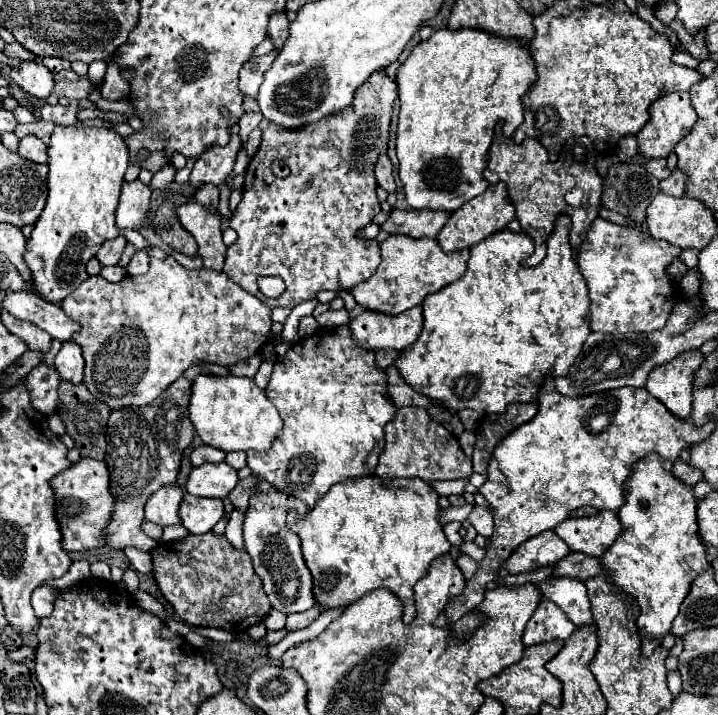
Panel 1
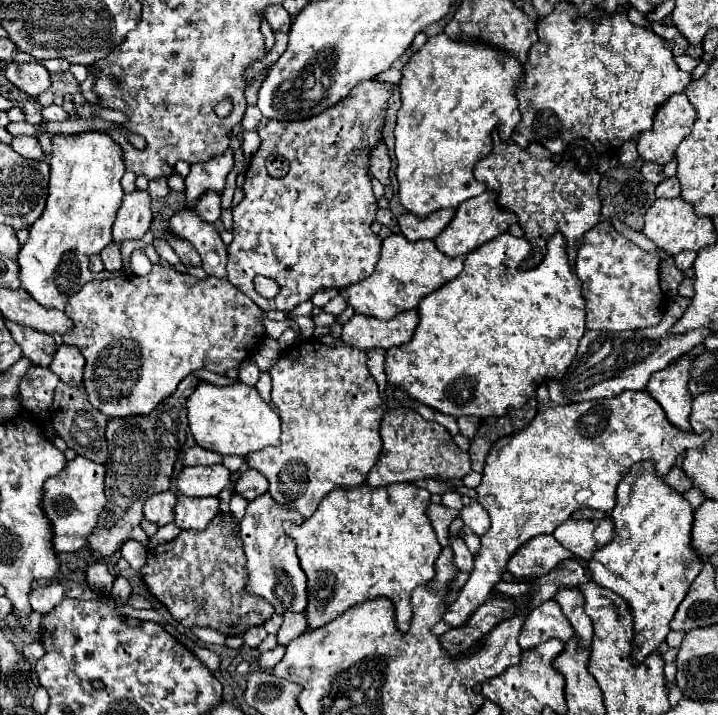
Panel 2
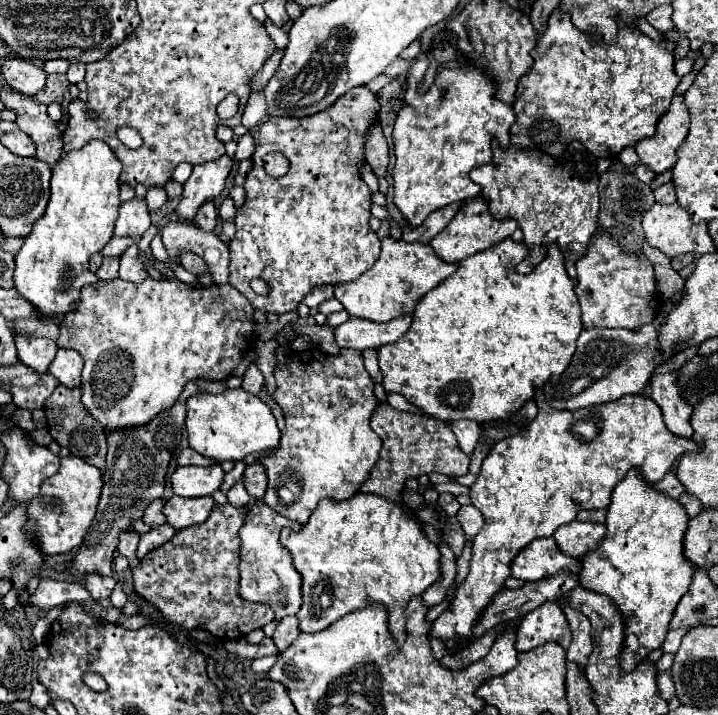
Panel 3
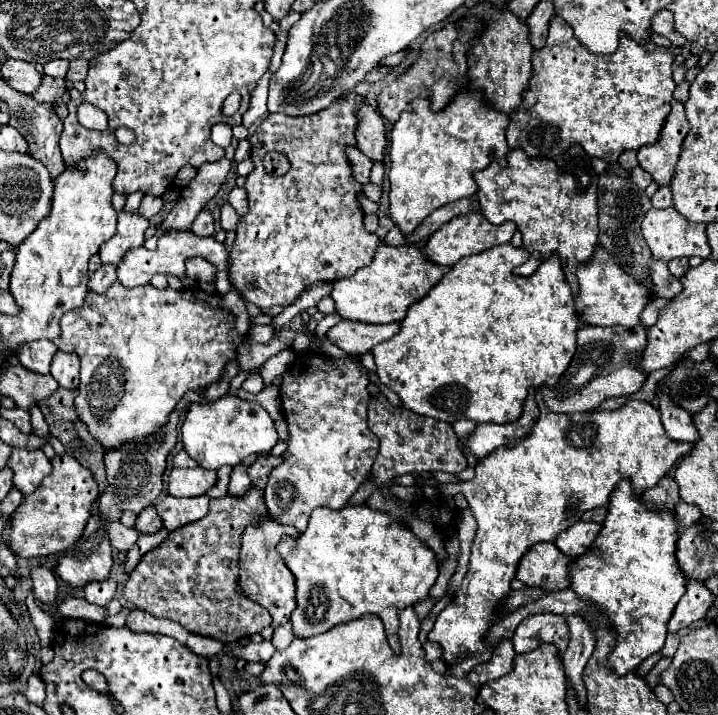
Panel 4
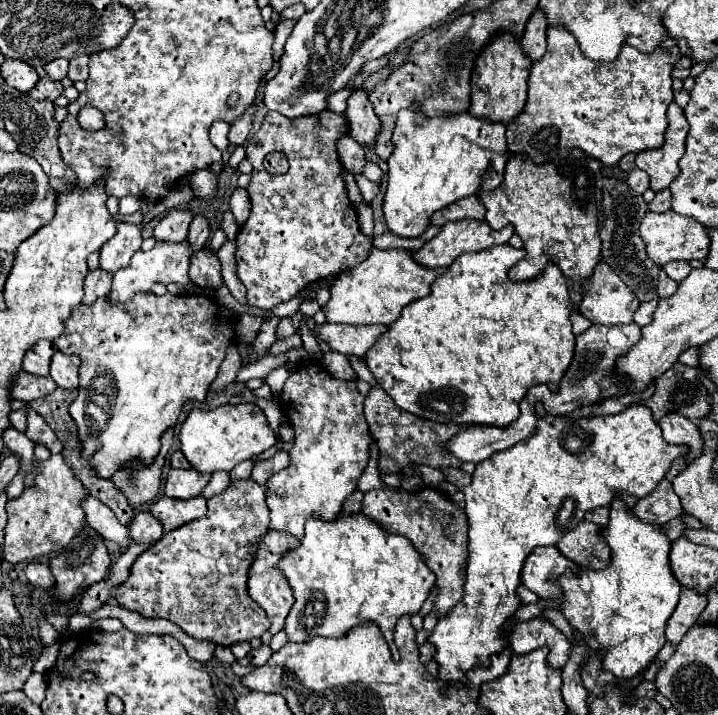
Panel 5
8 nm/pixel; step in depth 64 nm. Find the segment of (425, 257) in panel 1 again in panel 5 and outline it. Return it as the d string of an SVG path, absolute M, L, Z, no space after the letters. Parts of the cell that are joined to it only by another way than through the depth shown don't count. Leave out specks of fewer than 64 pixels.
M370 250L368 258L356 268L340 272L330 286L330 300L322 306L326 322L334 324L392 324L402 308L430 294L430 284L442 270L430 270L416 264L406 250Z

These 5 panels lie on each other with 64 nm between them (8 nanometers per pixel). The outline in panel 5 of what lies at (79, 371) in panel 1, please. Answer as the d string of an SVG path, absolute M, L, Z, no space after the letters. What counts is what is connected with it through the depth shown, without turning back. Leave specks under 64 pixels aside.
M56 352L52 356L50 364L50 376L60 388L78 388L78 368L80 368L80 358L78 356L66 356L62 352Z

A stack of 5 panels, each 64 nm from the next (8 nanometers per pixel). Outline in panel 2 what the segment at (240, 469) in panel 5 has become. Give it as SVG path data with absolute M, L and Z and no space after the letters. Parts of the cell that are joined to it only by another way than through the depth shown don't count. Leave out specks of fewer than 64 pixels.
M232 494L232 500L230 500L230 512L232 512L232 516L234 516L236 520L240 520L240 518L244 516L246 506L248 506L248 500L246 500L244 496Z

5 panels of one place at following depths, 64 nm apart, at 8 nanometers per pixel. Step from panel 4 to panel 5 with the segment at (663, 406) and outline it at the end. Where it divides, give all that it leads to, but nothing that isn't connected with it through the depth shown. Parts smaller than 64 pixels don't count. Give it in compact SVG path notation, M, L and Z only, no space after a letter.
M664 416L664 420L660 420L660 428L662 428L662 438L668 444L684 444L690 448L690 452L684 456L686 462L692 462L702 454L702 438L698 426L688 418Z

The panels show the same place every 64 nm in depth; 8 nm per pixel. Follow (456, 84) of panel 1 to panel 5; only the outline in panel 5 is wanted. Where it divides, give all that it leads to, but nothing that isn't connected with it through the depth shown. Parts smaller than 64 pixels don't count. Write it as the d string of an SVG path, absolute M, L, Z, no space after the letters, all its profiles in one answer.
M412 106L406 110L406 114L398 114L392 138L394 152L388 158L388 186L382 204L388 230L402 238L418 238L428 230L434 212L468 194L476 194L482 188L498 188L504 180L506 163L510 157L504 132L506 126L484 124L484 120L472 120L468 112L454 114L448 118L424 118L422 114L418 114L418 106Z

